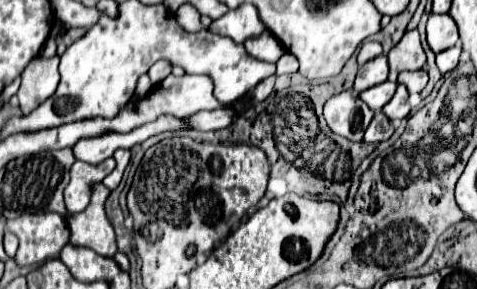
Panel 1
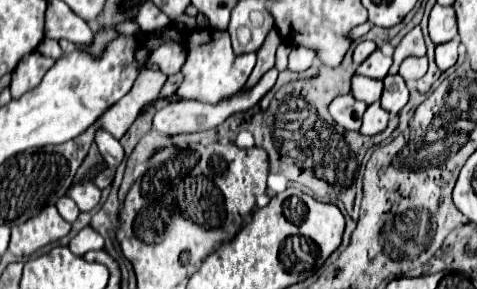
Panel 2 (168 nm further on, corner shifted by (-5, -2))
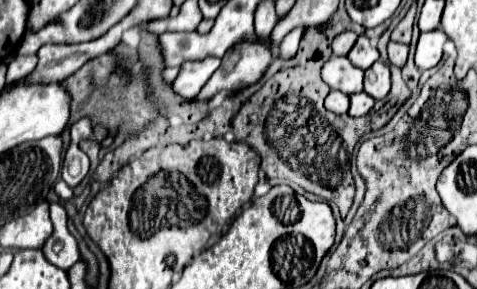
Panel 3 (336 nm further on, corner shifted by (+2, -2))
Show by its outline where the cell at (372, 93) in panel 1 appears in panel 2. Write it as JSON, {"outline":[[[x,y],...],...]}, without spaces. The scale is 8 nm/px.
{"outline":[[[352,75],[352,89],[350,93],[364,103],[374,103],[380,101],[380,87],[382,81],[380,79],[370,79],[370,77],[362,77],[362,75]]]}

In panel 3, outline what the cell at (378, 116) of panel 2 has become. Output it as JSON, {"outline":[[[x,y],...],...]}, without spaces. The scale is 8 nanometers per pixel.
{"outline":[[[355,93],[355,95],[351,95],[349,115],[351,117],[365,117],[373,109],[373,103],[375,103],[375,99],[371,95],[367,95],[367,93]]]}

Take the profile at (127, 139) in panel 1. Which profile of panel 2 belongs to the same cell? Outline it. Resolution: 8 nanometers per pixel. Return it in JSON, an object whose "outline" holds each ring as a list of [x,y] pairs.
{"outline":[[[272,67],[268,69],[260,81],[252,87],[252,89],[240,89],[238,93],[234,93],[232,97],[228,99],[222,99],[220,103],[216,105],[210,105],[210,103],[198,103],[198,101],[176,101],[176,103],[168,103],[164,109],[160,109],[156,115],[154,115],[154,129],[164,133],[164,135],[176,135],[176,133],[194,133],[194,131],[206,131],[206,129],[214,129],[218,127],[220,123],[224,123],[232,113],[238,113],[238,111],[248,111],[250,107],[254,107],[276,83],[276,77],[278,77],[278,69]]]}

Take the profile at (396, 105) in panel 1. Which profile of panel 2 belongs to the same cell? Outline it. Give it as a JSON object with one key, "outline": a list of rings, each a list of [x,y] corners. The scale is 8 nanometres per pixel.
{"outline":[[[390,73],[382,79],[382,83],[384,91],[380,97],[380,105],[394,115],[408,103],[408,87],[400,75],[390,75]]]}

